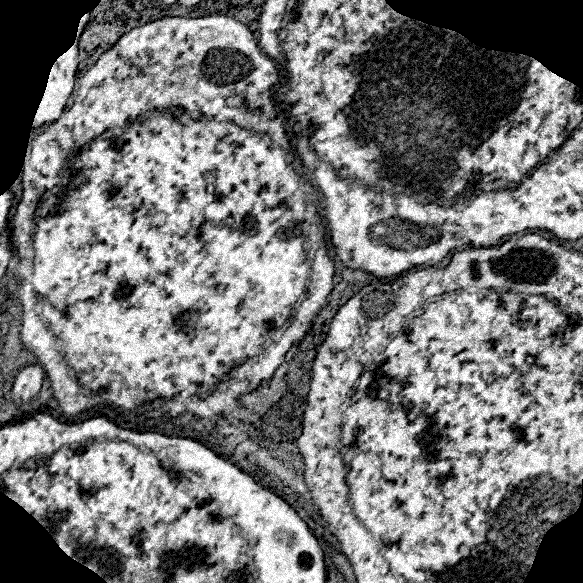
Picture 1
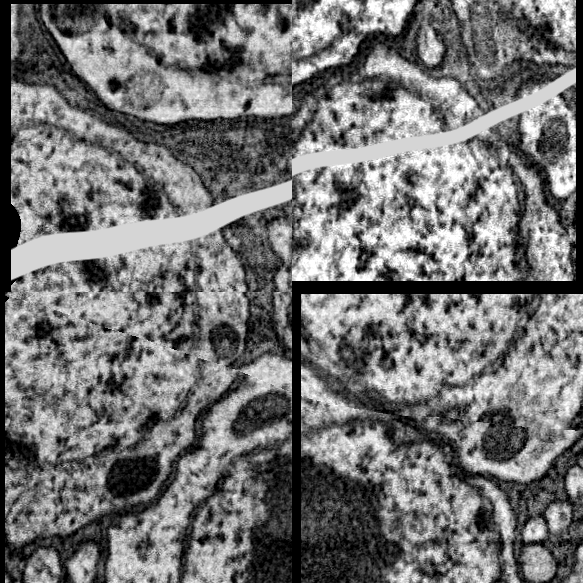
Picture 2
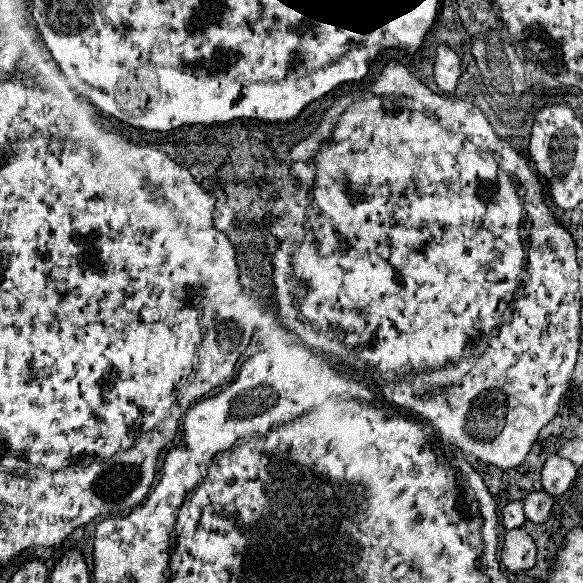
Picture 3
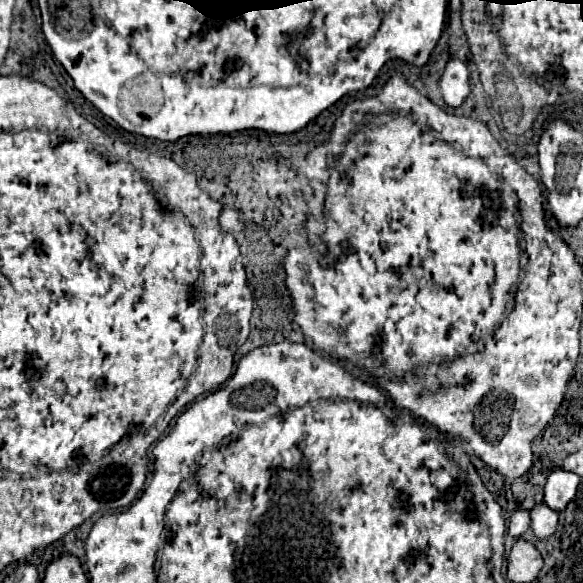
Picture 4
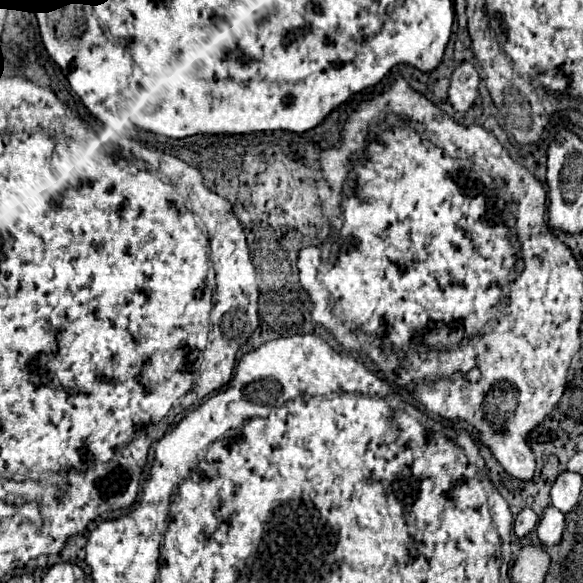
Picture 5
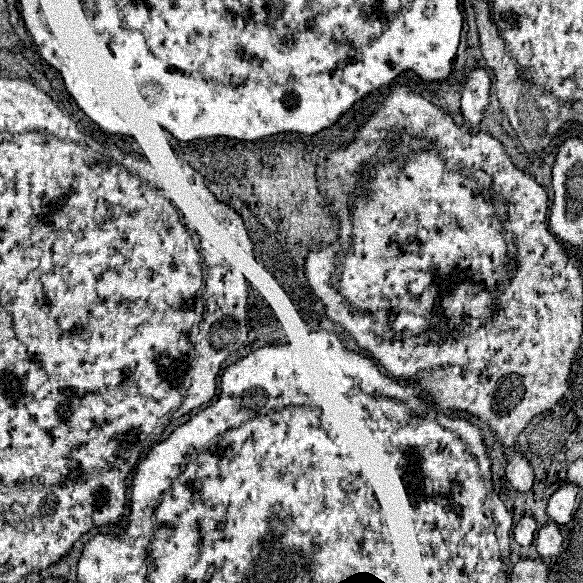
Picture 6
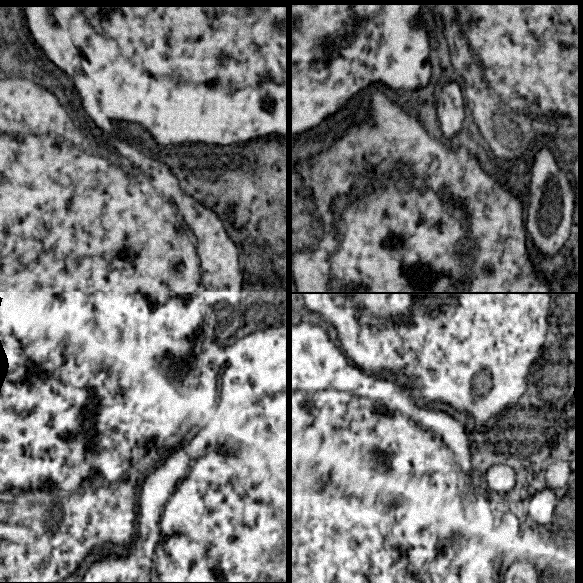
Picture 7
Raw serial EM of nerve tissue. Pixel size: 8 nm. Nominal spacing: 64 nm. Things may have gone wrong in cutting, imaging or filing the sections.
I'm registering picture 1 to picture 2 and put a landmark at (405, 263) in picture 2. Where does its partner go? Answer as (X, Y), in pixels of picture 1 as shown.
(178, 234)

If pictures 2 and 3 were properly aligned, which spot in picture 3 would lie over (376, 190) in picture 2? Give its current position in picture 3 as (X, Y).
(384, 190)

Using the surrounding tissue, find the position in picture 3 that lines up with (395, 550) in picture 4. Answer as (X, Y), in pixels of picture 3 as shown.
(400, 554)

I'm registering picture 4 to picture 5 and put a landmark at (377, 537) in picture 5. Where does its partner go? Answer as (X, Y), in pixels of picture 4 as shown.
(372, 541)

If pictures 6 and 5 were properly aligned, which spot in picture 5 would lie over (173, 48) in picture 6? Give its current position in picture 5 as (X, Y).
(159, 59)

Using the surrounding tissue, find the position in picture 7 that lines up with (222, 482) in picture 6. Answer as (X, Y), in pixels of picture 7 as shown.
(232, 486)

